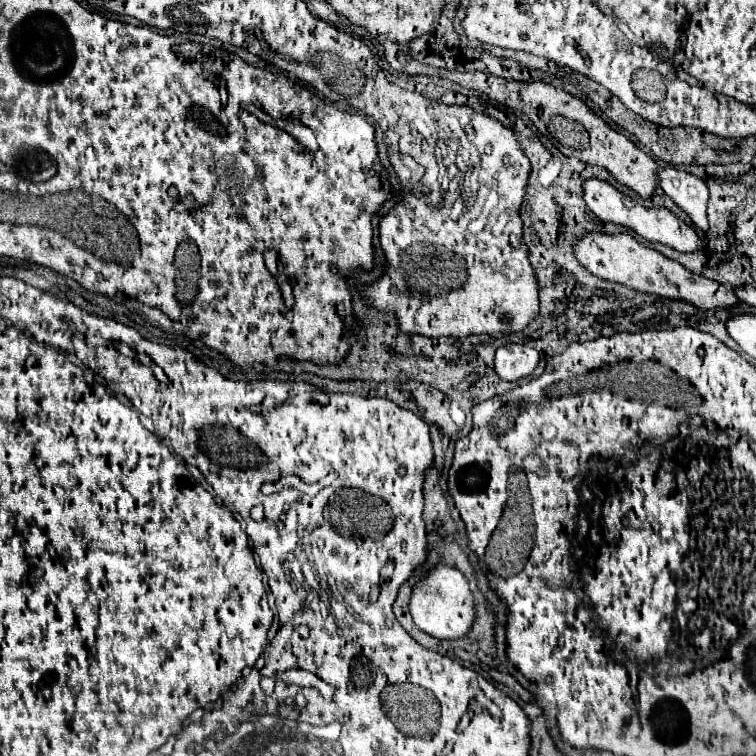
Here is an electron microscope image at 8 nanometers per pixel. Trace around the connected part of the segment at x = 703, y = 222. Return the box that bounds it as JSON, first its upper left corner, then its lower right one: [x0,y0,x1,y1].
[658,167,708,231]

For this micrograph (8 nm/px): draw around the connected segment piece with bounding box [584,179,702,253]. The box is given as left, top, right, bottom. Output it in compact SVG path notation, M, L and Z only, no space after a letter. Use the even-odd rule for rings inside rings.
M588 179L584 183L584 201L590 207L590 211L604 223L616 223L616 225L624 225L632 231L636 231L640 237L644 237L650 243L662 243L666 247L672 247L680 253L692 253L692 251L700 251L700 237L694 231L694 227L686 225L684 221L680 221L672 211L664 209L664 207L644 207L640 203L636 203L632 197L628 197L626 193L618 191L614 185L604 183L600 179Z

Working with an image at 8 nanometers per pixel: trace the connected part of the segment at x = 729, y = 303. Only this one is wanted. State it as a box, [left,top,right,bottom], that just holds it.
[574,233,740,309]

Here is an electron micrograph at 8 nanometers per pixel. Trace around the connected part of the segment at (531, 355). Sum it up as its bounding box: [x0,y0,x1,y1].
[496,343,540,381]

